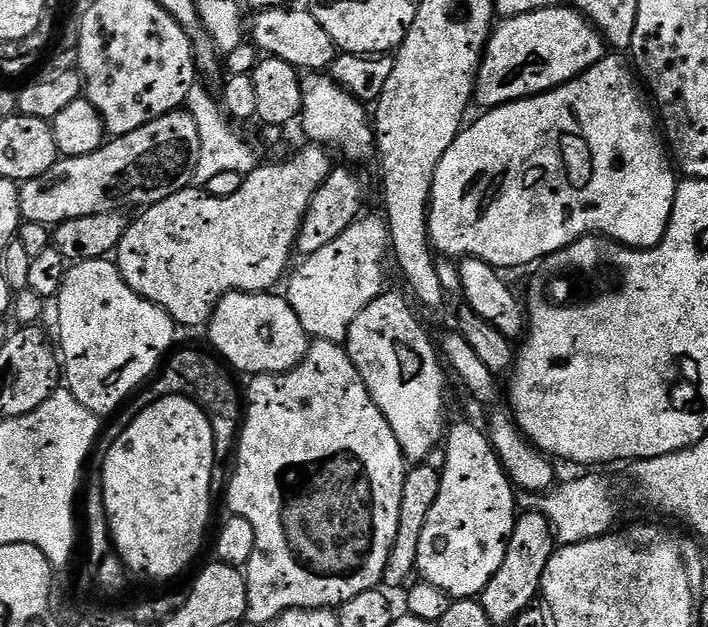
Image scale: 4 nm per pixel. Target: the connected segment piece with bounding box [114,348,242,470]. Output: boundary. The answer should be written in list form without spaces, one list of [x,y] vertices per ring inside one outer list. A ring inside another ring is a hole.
[[[184,348],[181,352],[175,352],[173,351],[161,363],[155,375],[135,395],[125,400],[116,409],[114,420],[117,420],[117,425],[120,426],[129,424],[134,422],[134,418],[138,418],[138,414],[142,414],[142,410],[146,410],[154,402],[158,402],[162,398],[185,396],[208,415],[208,420],[212,423],[212,429],[216,435],[216,467],[220,470],[223,470],[224,467],[227,469],[236,451],[242,427],[241,389],[240,392],[236,389],[236,384],[232,381],[233,373],[215,355],[212,355],[213,357],[207,356],[206,353],[195,352],[192,348]]]

